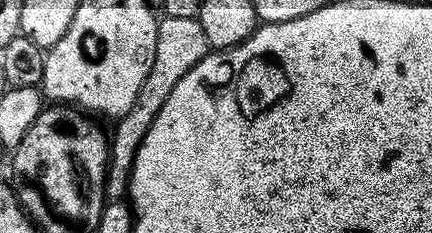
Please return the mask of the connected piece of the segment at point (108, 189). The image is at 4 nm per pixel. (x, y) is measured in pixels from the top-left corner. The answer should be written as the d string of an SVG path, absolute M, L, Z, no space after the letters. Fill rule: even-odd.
M163 16L159 20L157 50L154 51L153 66L146 77L138 96L134 99L126 115L117 120L115 131L109 144L108 177L104 184L104 195L108 201L119 201L128 192L129 175L133 167L133 159L136 157L138 146L149 130L150 123L161 110L162 104L170 97L176 83L191 67L197 65L210 51L206 33L201 27L199 18L177 16Z

